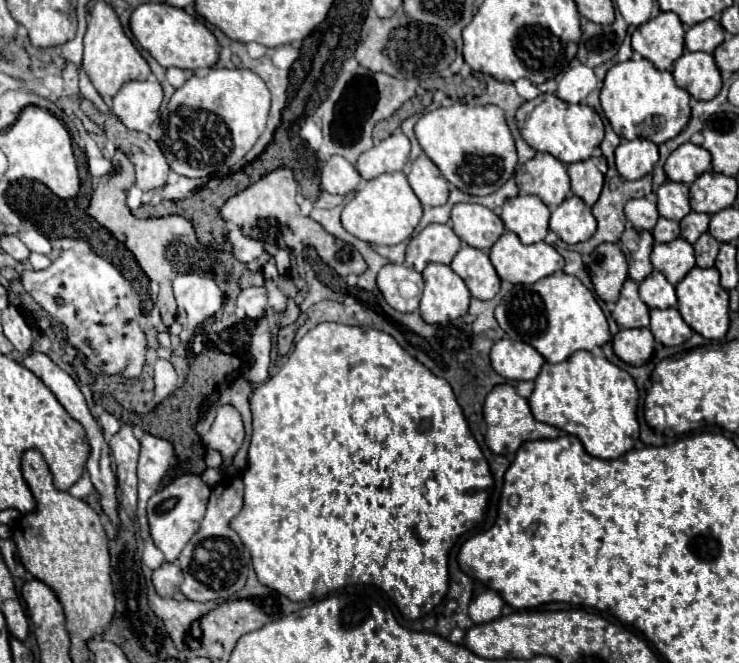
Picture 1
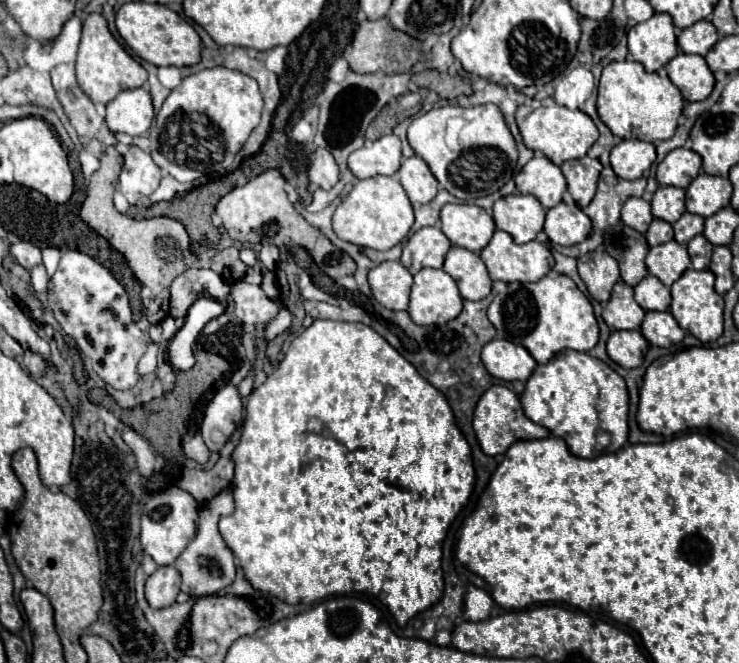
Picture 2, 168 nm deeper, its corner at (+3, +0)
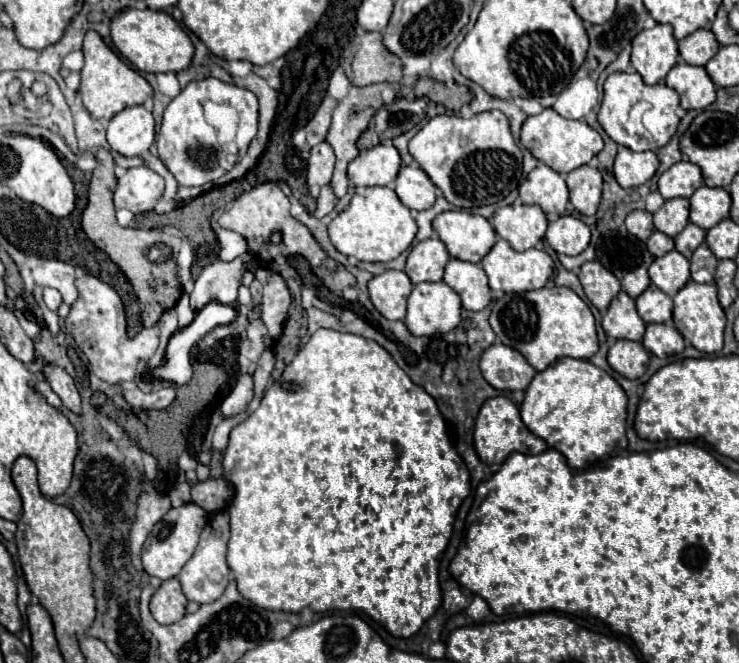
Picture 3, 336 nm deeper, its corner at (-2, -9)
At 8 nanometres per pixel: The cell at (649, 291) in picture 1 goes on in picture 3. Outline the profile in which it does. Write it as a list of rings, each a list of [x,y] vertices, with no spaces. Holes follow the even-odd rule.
[[[651,284],[637,300],[637,312],[639,316],[649,322],[663,322],[671,324],[671,312],[673,312],[673,300],[665,292],[661,292],[655,284]]]

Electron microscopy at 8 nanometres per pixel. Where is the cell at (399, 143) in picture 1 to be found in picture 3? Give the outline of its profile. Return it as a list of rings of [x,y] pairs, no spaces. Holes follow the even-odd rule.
[[[391,142],[377,144],[349,164],[347,176],[355,186],[387,186],[395,180],[401,166],[397,148]]]

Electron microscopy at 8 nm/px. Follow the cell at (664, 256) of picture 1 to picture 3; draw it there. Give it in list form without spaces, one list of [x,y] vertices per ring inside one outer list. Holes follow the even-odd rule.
[[[671,250],[669,254],[653,260],[649,278],[659,290],[675,296],[689,282],[689,260],[677,250]]]

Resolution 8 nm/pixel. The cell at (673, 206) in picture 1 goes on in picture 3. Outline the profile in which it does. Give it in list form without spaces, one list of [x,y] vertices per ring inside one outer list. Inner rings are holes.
[[[671,198],[663,204],[661,210],[653,214],[653,224],[659,232],[675,238],[689,222],[689,200],[687,198]]]

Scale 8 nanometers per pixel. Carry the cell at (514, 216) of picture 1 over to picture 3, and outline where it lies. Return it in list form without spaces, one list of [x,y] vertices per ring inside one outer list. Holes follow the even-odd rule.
[[[513,202],[493,214],[493,228],[503,240],[511,244],[511,248],[523,252],[535,248],[543,240],[547,218],[539,206]]]

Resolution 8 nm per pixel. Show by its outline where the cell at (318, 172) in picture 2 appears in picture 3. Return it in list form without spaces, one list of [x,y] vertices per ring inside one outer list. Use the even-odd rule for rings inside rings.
[[[321,142],[311,148],[311,156],[307,162],[307,184],[309,186],[327,186],[333,176],[335,154],[327,142]]]

